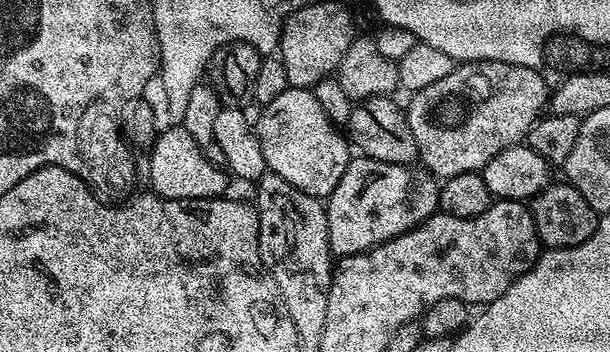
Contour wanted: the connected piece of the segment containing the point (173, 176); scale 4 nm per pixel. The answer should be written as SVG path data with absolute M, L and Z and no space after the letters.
M181 126L174 128L166 128L157 133L154 137L153 144L149 145L150 152L150 184L153 195L162 196L165 200L212 200L223 195L222 192L226 188L226 180L228 176L221 167L213 165L212 162L205 157L203 148L196 142L196 138L192 138L192 134L188 134L188 130L184 130Z

